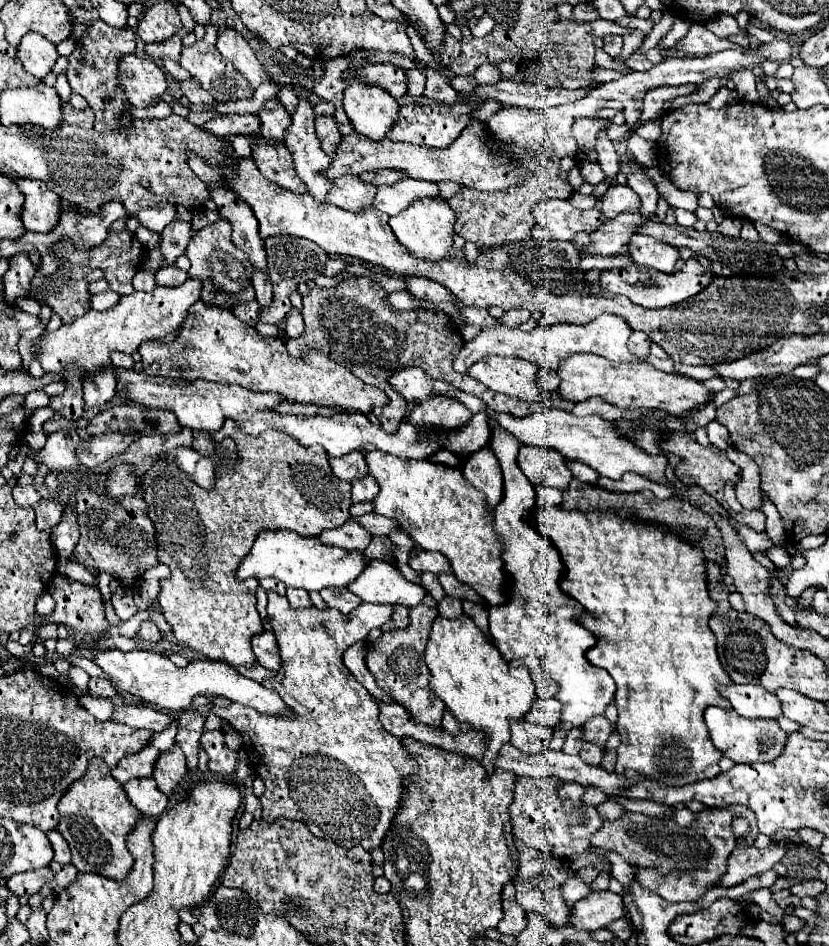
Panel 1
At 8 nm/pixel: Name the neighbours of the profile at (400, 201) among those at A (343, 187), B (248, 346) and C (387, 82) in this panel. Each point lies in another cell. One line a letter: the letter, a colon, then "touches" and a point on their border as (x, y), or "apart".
A: touches (374, 197)
B: apart
C: apart

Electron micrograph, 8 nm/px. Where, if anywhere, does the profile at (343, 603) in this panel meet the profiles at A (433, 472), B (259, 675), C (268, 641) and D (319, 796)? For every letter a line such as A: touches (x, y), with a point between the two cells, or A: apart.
A: apart
B: apart
C: apart
D: touches (343, 612)

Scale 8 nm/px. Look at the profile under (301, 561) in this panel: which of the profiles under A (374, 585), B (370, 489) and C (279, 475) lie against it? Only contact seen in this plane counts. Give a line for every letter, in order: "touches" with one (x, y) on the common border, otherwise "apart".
A: touches (358, 576)
B: apart
C: touches (254, 543)

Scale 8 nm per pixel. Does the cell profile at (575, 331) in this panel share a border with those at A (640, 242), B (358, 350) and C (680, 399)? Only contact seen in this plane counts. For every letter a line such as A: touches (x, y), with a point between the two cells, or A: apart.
A: apart
B: touches (453, 360)
C: touches (616, 362)

